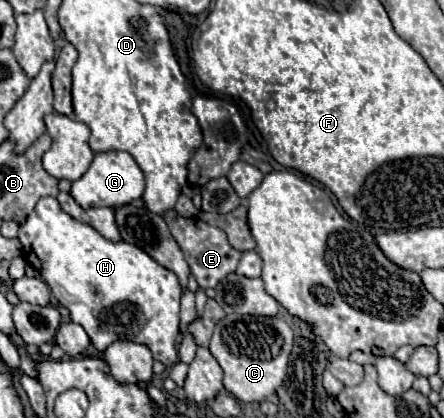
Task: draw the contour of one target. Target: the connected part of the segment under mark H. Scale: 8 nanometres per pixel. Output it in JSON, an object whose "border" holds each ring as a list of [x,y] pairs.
{"border":[[[40,198],[34,212],[28,216],[28,220],[20,226],[18,234],[22,242],[24,260],[32,264],[32,252],[38,258],[38,272],[42,280],[50,286],[56,300],[70,310],[70,320],[80,324],[86,334],[90,336],[90,342],[96,350],[104,352],[112,342],[116,340],[130,340],[136,344],[144,344],[150,348],[154,360],[164,362],[166,366],[172,366],[178,362],[176,352],[176,338],[180,334],[180,296],[182,288],[178,284],[178,278],[174,272],[160,266],[156,260],[152,260],[146,252],[142,252],[138,246],[128,242],[110,242],[104,236],[100,236],[92,226],[82,224],[68,216],[56,198]]]}

